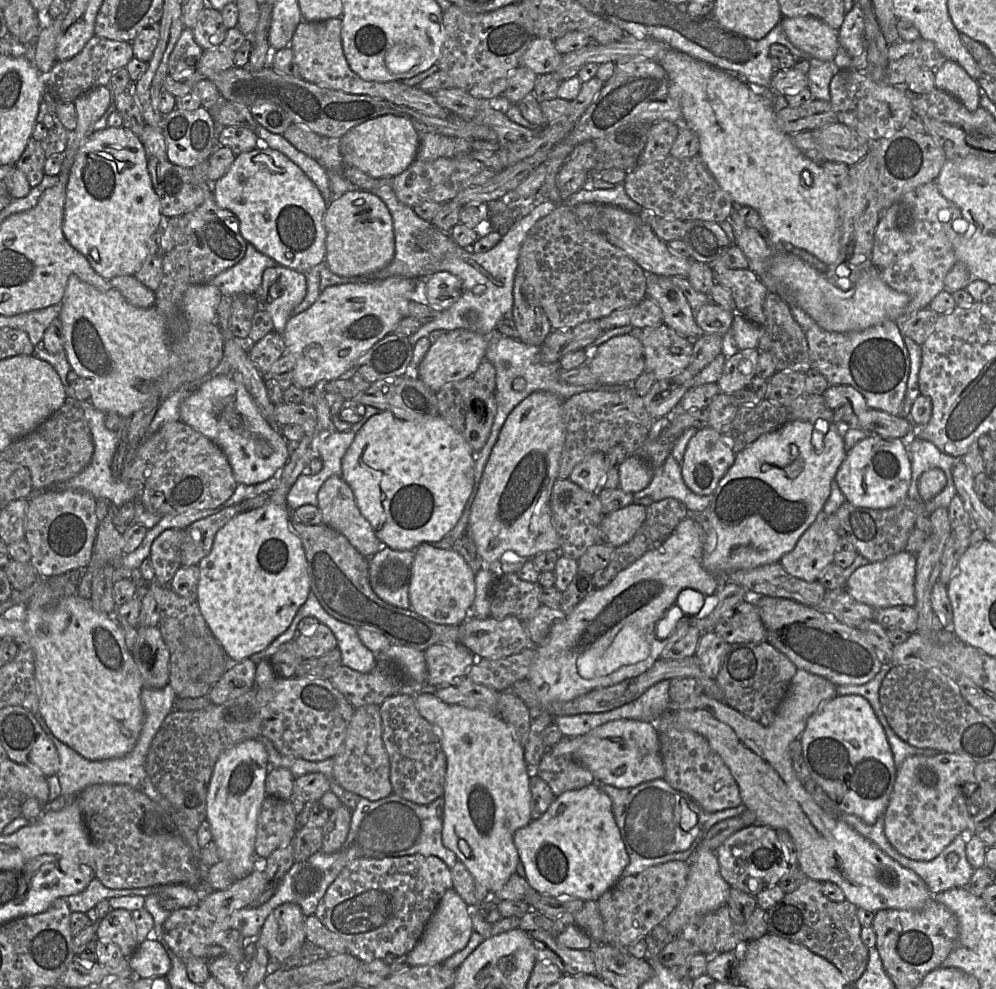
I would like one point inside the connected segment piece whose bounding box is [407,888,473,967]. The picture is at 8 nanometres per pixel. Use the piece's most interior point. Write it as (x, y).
(448, 931)

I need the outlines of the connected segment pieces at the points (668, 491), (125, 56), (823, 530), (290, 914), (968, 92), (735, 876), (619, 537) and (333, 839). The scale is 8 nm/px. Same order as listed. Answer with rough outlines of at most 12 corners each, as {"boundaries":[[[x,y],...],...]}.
{"boundaries":[[[670,454],[653,468],[649,485],[634,499],[675,498],[689,512],[705,512],[712,495],[698,495],[682,477]],[[94,35],[45,76],[57,103],[107,86],[132,45]],[[822,510],[779,562],[814,582],[834,563],[836,513]],[[287,902],[265,919],[258,940],[269,972],[306,942],[305,916]],[[952,60],[935,71],[935,87],[970,111],[980,106],[978,81]],[[757,822],[716,850],[730,887],[754,897],[790,868],[776,829]],[[630,504],[604,515],[601,541],[615,548],[643,525],[647,507]],[[344,804],[330,812],[322,827],[321,852],[340,850],[352,811]]]}

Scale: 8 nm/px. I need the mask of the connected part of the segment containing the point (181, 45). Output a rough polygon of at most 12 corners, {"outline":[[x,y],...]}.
{"outline":[[185,28],[168,59],[168,74],[196,71],[203,49]]}

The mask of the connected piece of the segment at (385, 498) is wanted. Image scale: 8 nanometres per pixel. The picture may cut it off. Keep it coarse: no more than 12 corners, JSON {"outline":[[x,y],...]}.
{"outline":[[442,417],[369,418],[342,478],[381,543],[456,526],[476,453]]}

